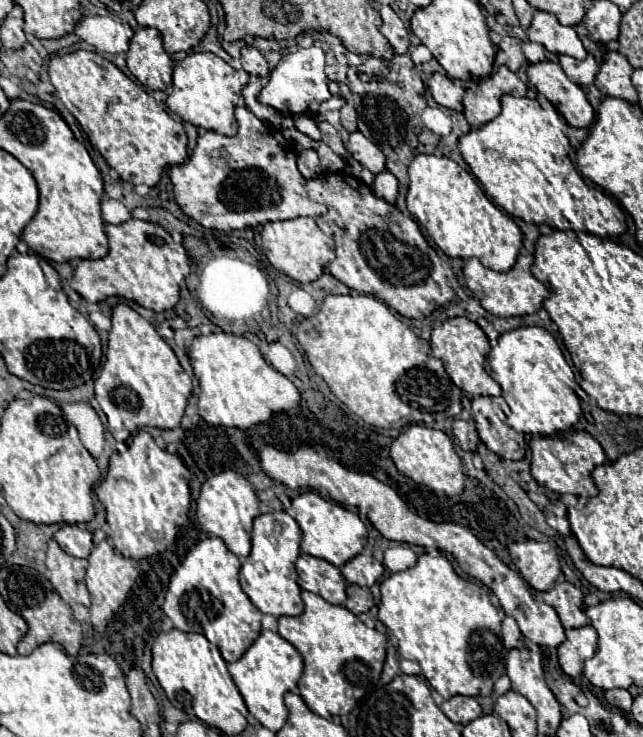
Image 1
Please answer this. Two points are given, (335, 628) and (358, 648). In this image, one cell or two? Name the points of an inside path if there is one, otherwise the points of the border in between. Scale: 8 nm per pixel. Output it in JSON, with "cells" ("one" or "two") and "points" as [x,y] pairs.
{"cells":"one","points":[[358,646]]}

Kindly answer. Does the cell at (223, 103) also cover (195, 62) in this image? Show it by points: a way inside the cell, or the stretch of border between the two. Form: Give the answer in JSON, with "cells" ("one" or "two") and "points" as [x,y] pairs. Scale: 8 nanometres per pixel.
{"cells":"one","points":[[209,80],[198,70]]}

